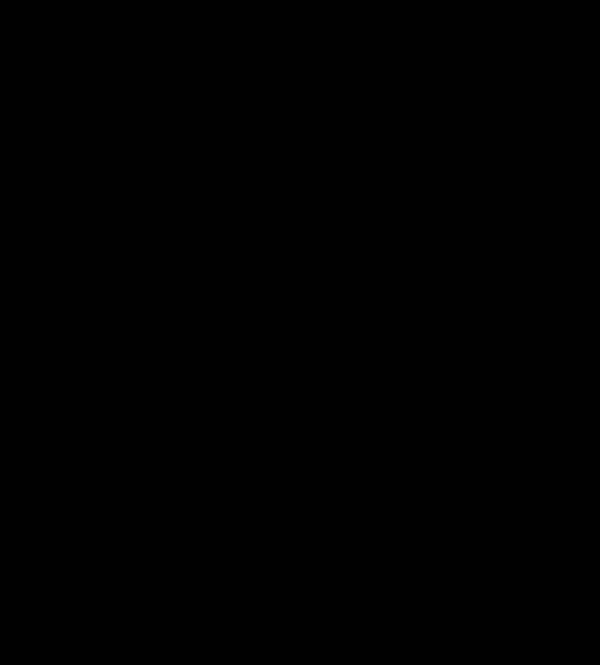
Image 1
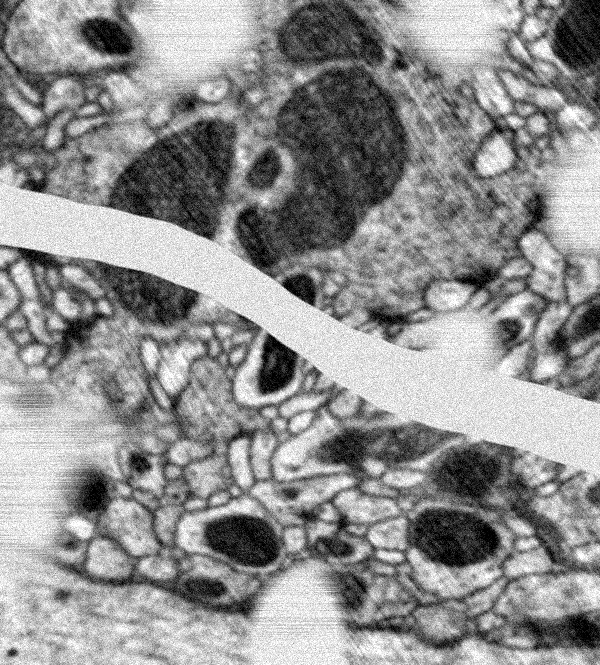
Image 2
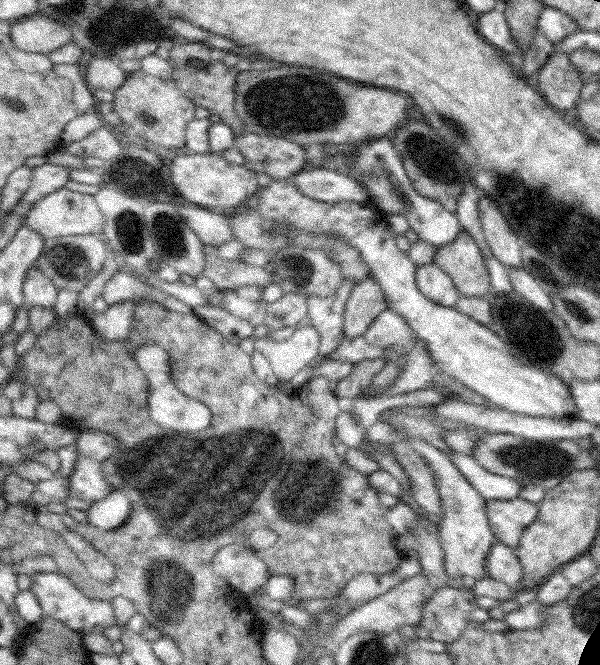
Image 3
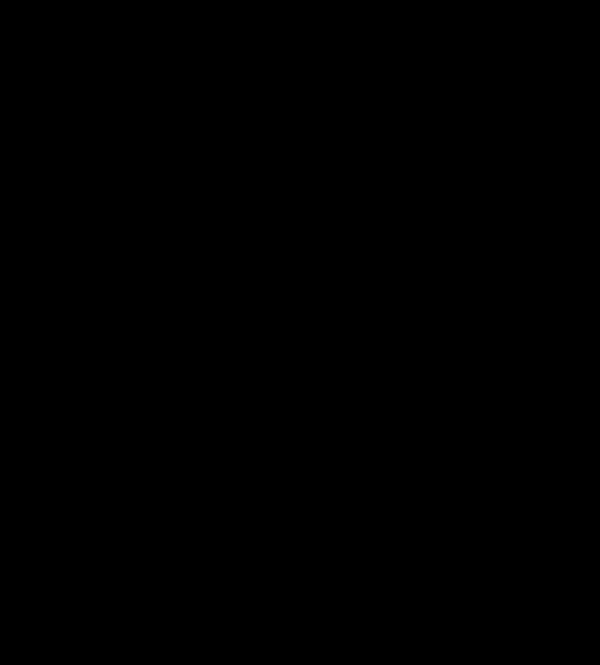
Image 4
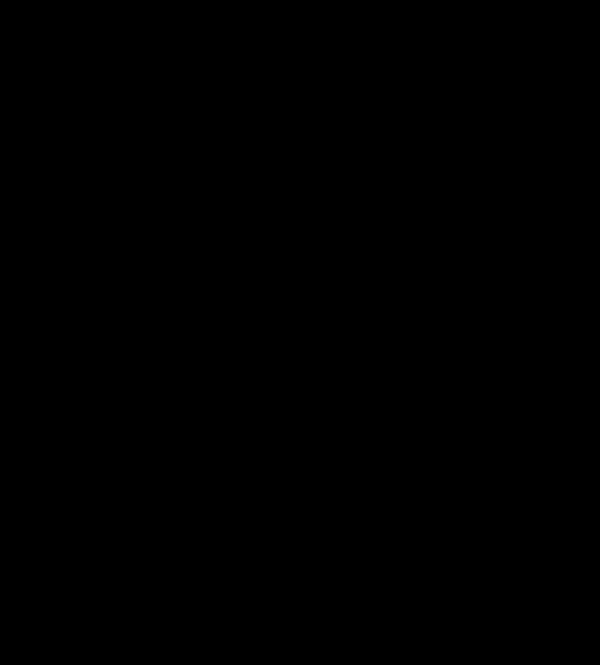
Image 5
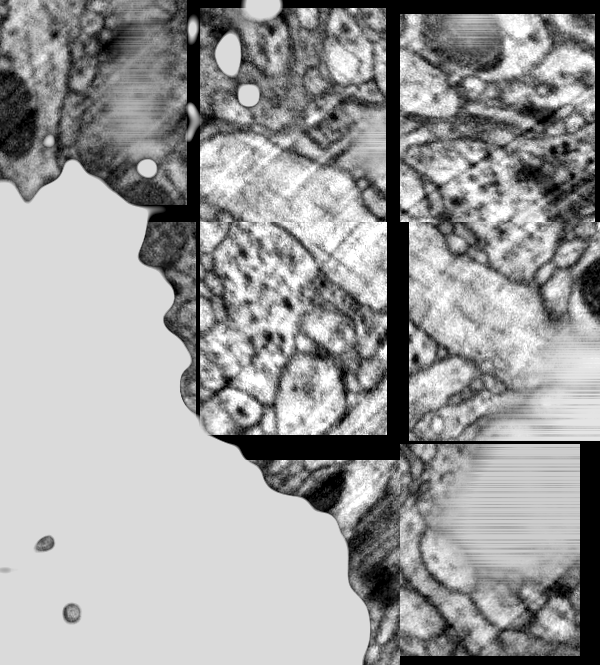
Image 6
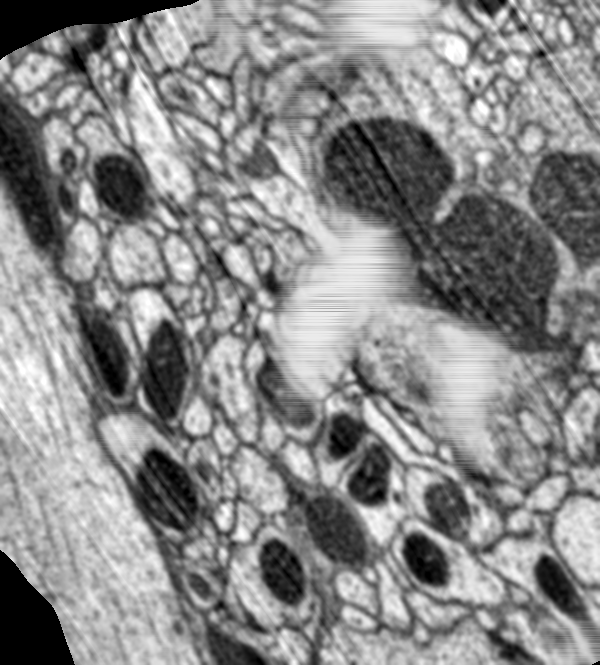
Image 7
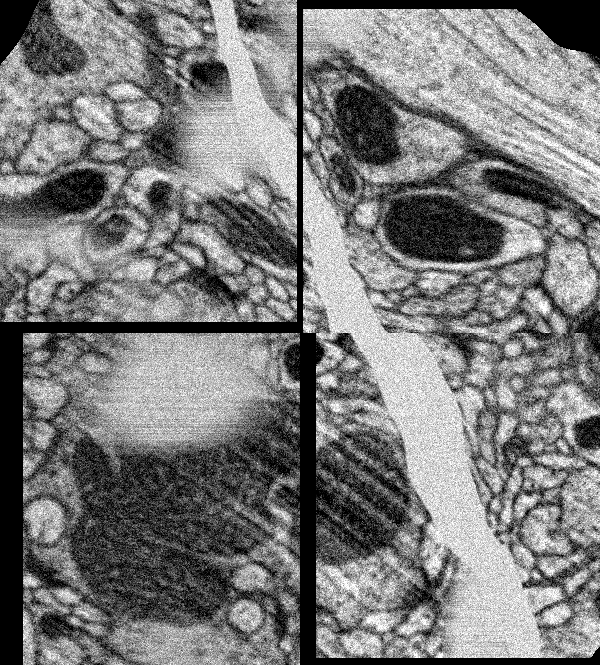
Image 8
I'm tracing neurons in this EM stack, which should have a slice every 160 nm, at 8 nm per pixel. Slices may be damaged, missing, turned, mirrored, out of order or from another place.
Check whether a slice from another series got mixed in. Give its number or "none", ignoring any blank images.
6

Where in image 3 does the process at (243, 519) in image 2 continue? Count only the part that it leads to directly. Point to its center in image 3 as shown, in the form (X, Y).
(384, 177)

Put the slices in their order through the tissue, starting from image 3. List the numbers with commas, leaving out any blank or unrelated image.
3, 7, 8, 2

